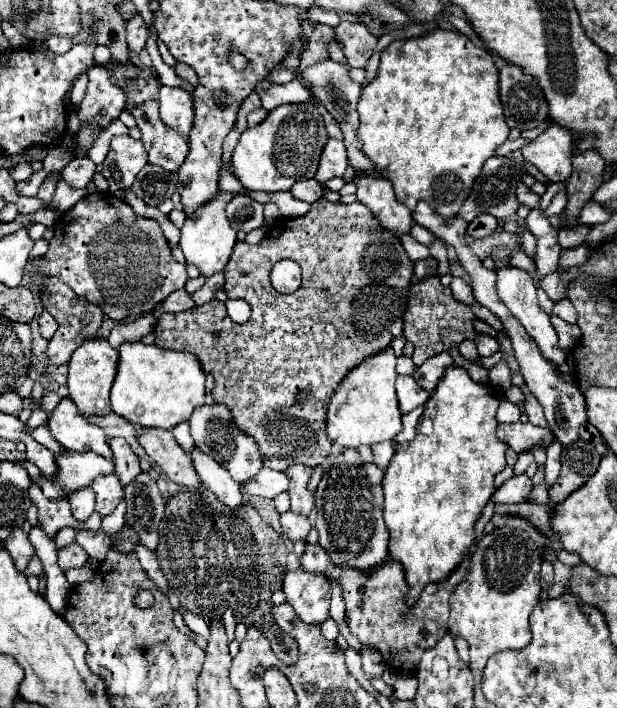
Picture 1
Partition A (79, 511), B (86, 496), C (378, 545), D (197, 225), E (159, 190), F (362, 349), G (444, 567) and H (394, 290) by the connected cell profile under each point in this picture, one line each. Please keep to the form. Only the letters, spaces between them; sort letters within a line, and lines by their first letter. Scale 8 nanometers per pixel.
A B
C
D
E
F H
G

